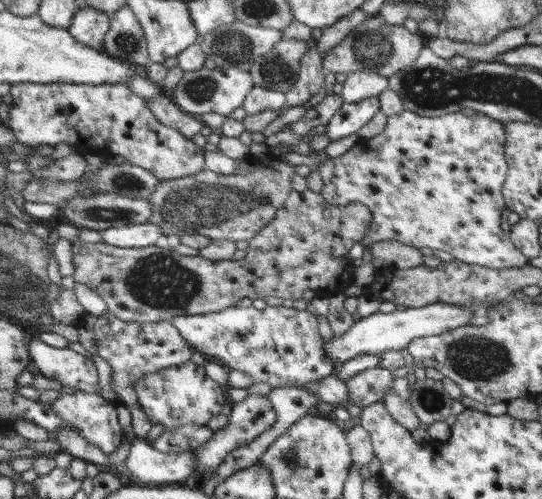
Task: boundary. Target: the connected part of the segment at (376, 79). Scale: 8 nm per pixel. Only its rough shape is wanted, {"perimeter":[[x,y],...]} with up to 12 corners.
{"perimeter":[[374,71],[346,75],[341,97],[355,103],[378,97],[388,78]]}

